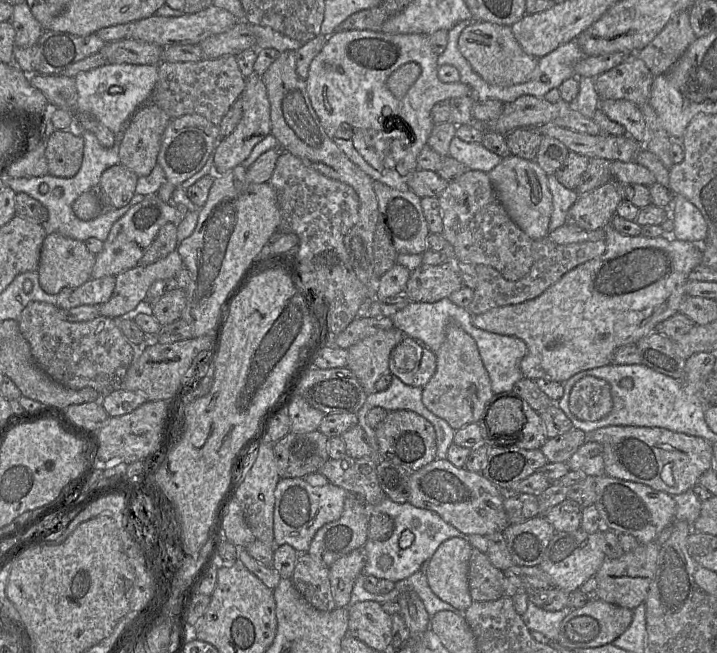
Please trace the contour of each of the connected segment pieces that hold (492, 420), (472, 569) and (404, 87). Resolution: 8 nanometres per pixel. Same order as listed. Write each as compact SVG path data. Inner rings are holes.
M508 394L497 399L486 412L486 420L493 433L509 435L520 431L526 423L521 398Z
M472 547L468 568L468 586L473 601L493 601L503 596L503 571L497 569L486 553Z
M342 30L335 31L328 37L320 53L312 60L309 74L306 78L306 88L311 104L317 113L328 137L373 180L380 181L398 190L408 190L408 180L417 170L417 158L427 144L428 138L435 126L431 118L433 106L443 100L471 95L471 89L462 82L443 83L438 78L438 54L430 46L427 35L424 34L389 34L371 30Z

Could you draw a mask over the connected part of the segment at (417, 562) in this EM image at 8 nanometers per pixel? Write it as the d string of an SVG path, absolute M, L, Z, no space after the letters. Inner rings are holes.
M385 497L379 504L369 507L369 515L374 512L381 512L390 516L394 521L394 529L388 540L377 541L368 539L363 548L366 555L366 564L363 572L366 575L375 576L377 579L388 579L394 583L408 578L415 572L423 570L429 559L434 555L438 547L446 540L459 537L468 541L469 535L466 535L450 524L446 523L435 512L413 506L410 502L402 504L393 502ZM409 530L414 535L412 544L407 548L399 546L399 539L403 531ZM383 555L389 555L392 558L391 567L384 571L379 567L378 560Z

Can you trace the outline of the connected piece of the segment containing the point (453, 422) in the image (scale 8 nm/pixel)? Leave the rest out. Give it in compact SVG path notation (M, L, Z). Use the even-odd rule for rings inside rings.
M455 322L445 328L445 340L436 355L436 371L423 387L422 402L435 416L445 420L455 431L479 423L487 402L493 397L491 381L475 340Z

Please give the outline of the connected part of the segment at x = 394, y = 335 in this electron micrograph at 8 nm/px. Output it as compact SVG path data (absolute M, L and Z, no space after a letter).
M393 327L366 337L347 349L346 367L354 373L367 396L376 392L378 379L390 373L390 353L405 337L402 331Z

